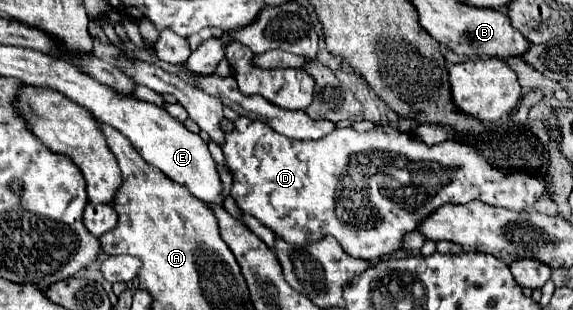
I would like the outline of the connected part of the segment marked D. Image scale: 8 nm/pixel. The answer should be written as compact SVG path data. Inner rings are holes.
M238 117L234 131L224 139L222 151L234 177L230 195L244 213L258 219L290 245L304 245L332 235L346 253L366 261L392 257L402 251L404 235L446 203L470 203L478 199L494 207L526 211L544 193L546 185L542 179L526 173L504 175L500 169L490 167L478 151L452 139L428 147L410 133L402 133L390 125L378 125L378 129L368 133L358 133L352 127L336 129L318 141L296 141L276 133L262 121Z

